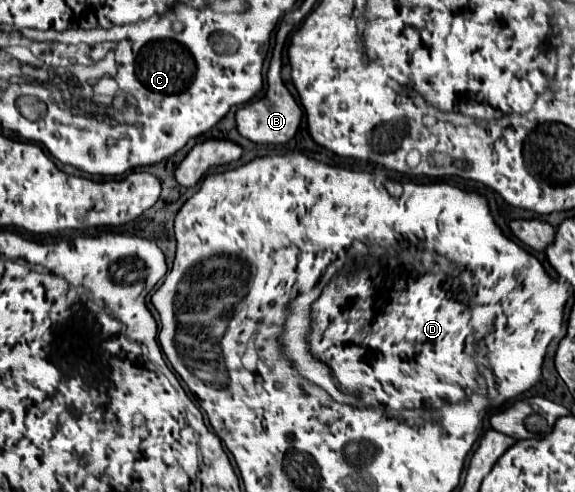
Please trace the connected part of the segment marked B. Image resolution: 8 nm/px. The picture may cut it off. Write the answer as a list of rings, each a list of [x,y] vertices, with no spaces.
[[[280,23],[276,33],[275,51],[273,51],[273,59],[269,65],[269,73],[267,73],[267,93],[259,103],[249,103],[245,107],[241,107],[237,111],[237,129],[243,137],[247,137],[253,143],[287,143],[289,139],[295,137],[299,125],[301,125],[301,117],[303,111],[297,105],[297,101],[293,99],[293,95],[289,93],[289,89],[285,87],[283,79],[281,79],[281,65],[283,65],[282,56],[283,49],[287,39],[291,33],[291,26],[286,23]]]

